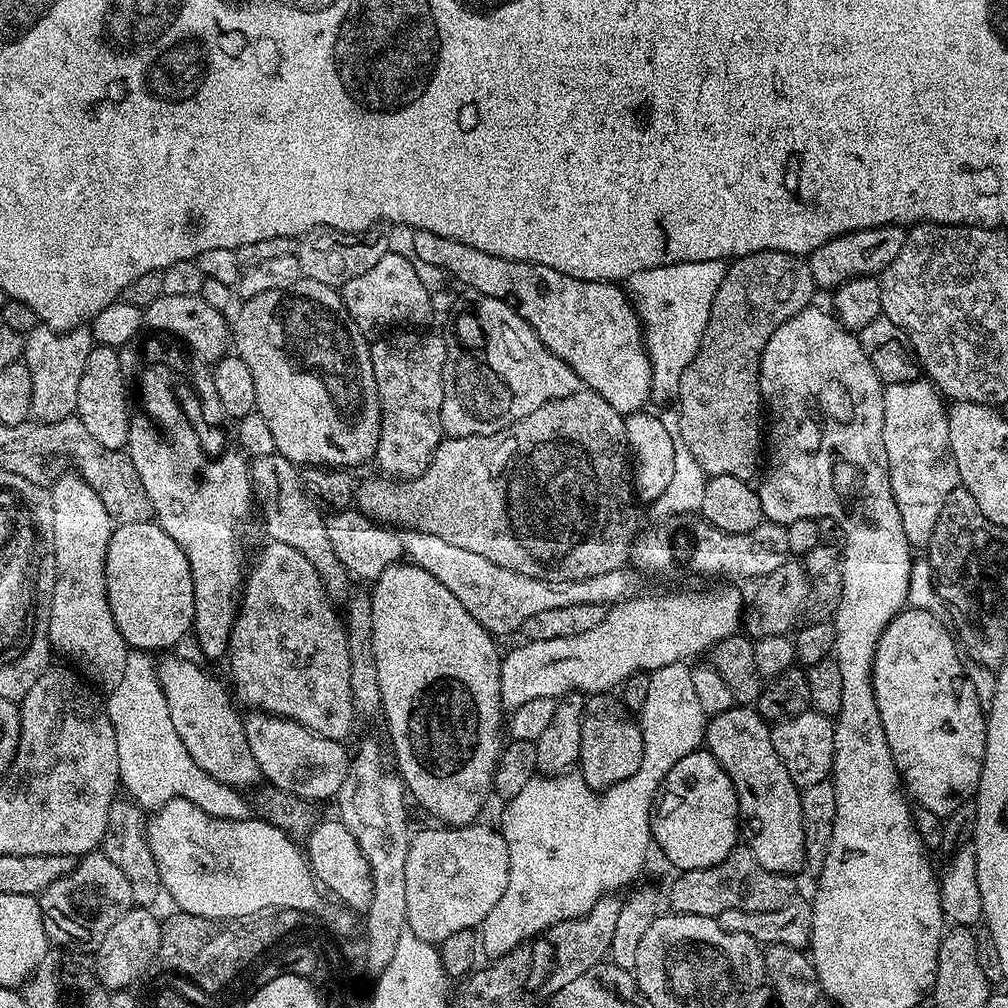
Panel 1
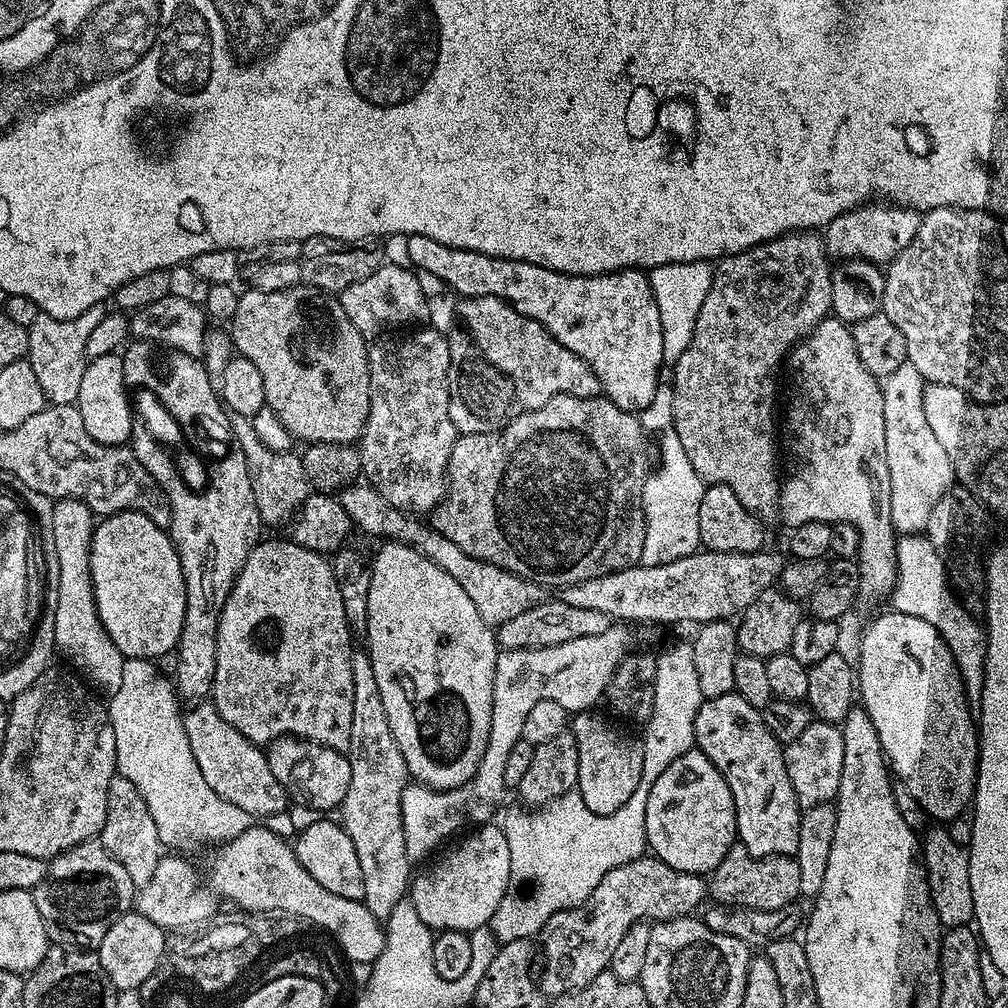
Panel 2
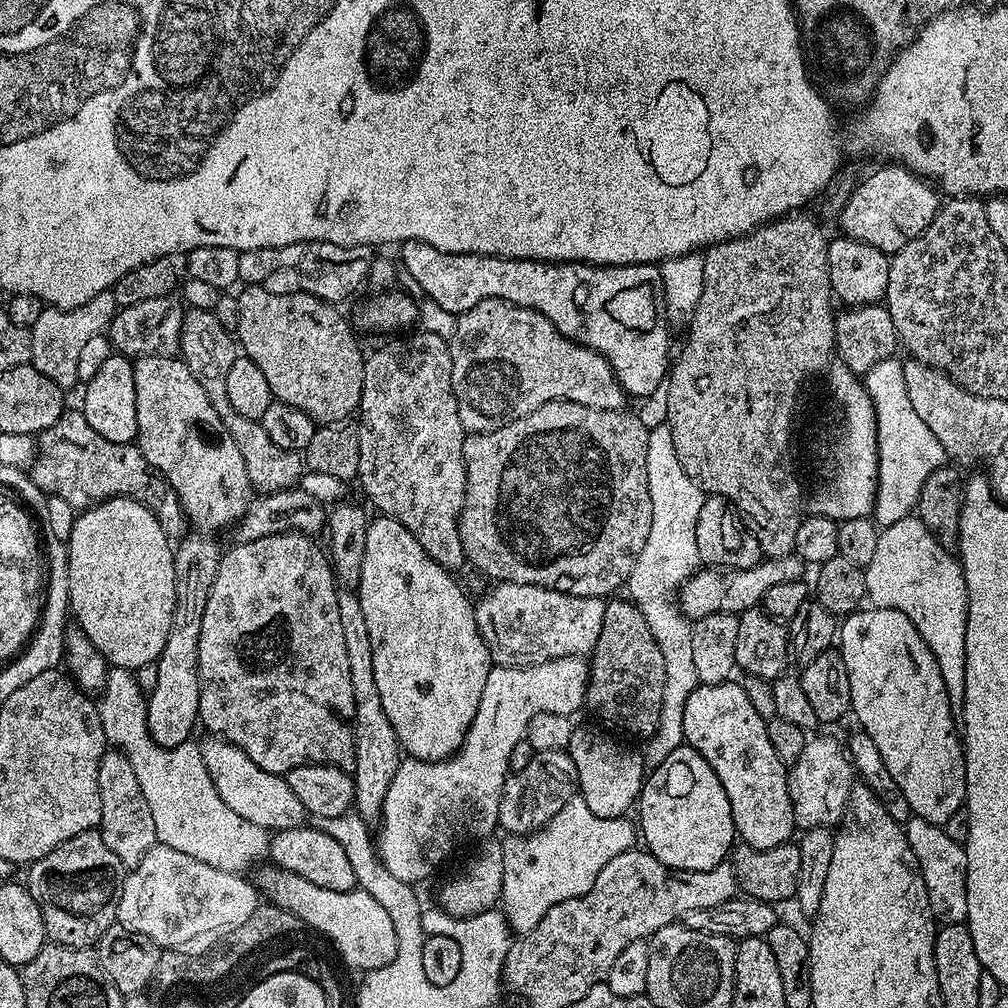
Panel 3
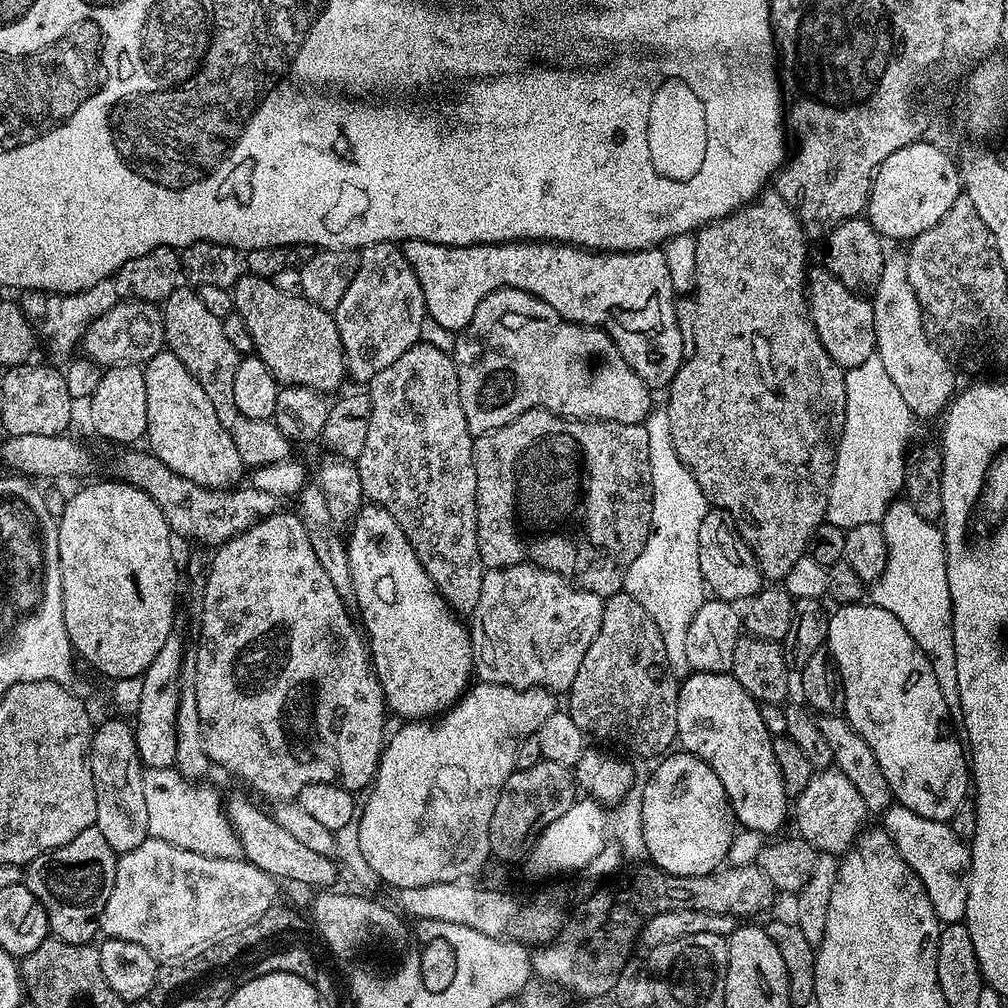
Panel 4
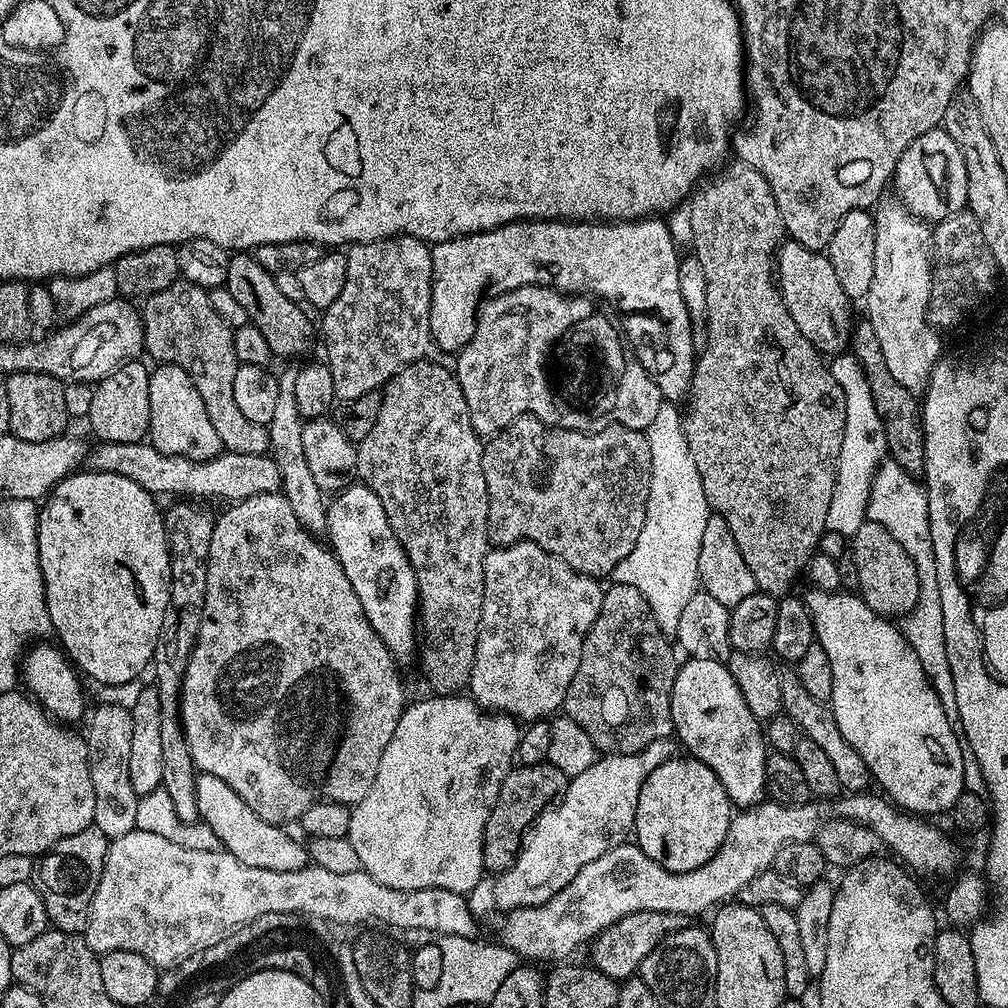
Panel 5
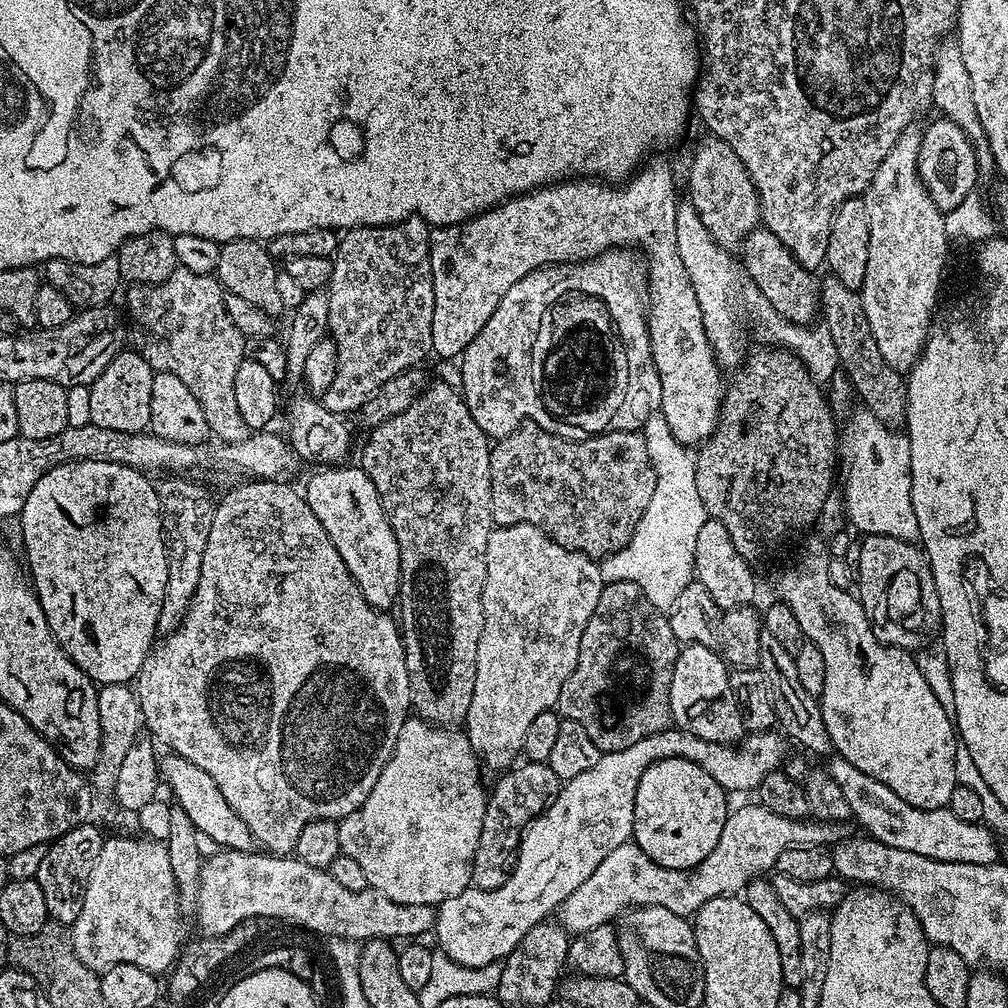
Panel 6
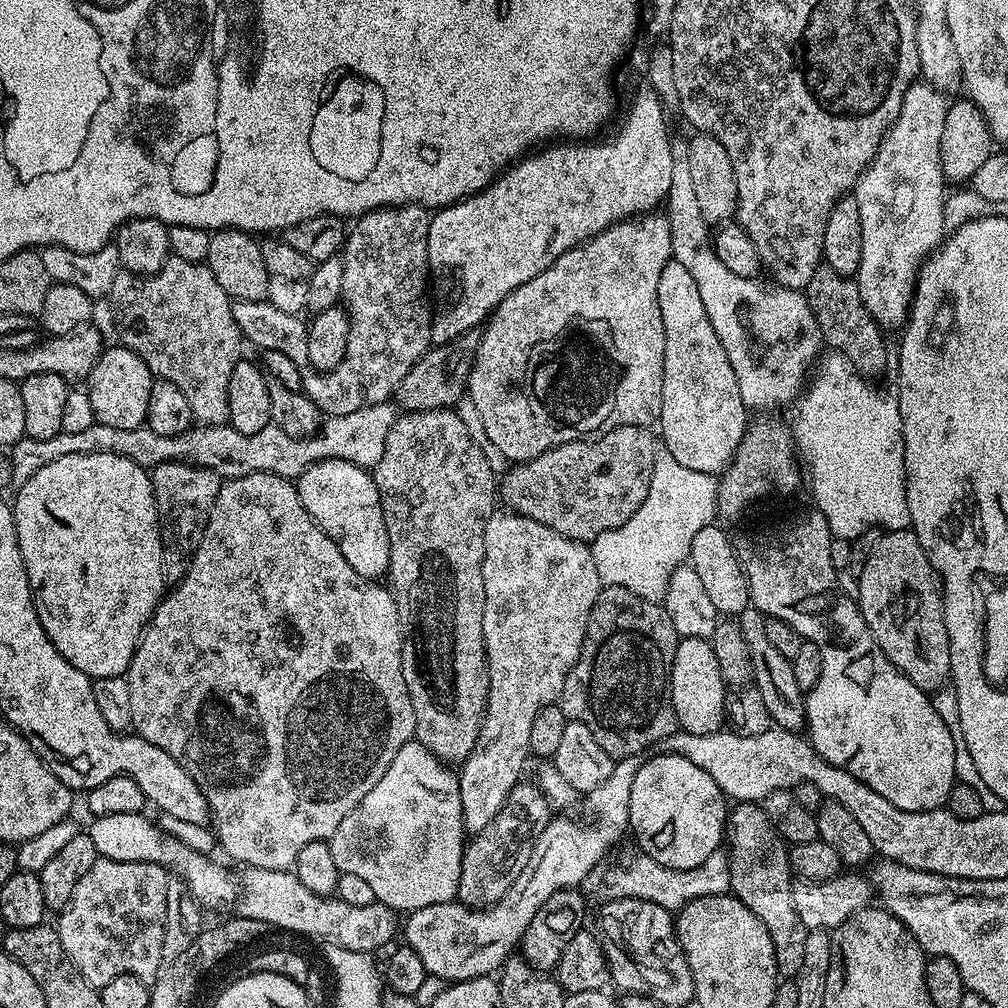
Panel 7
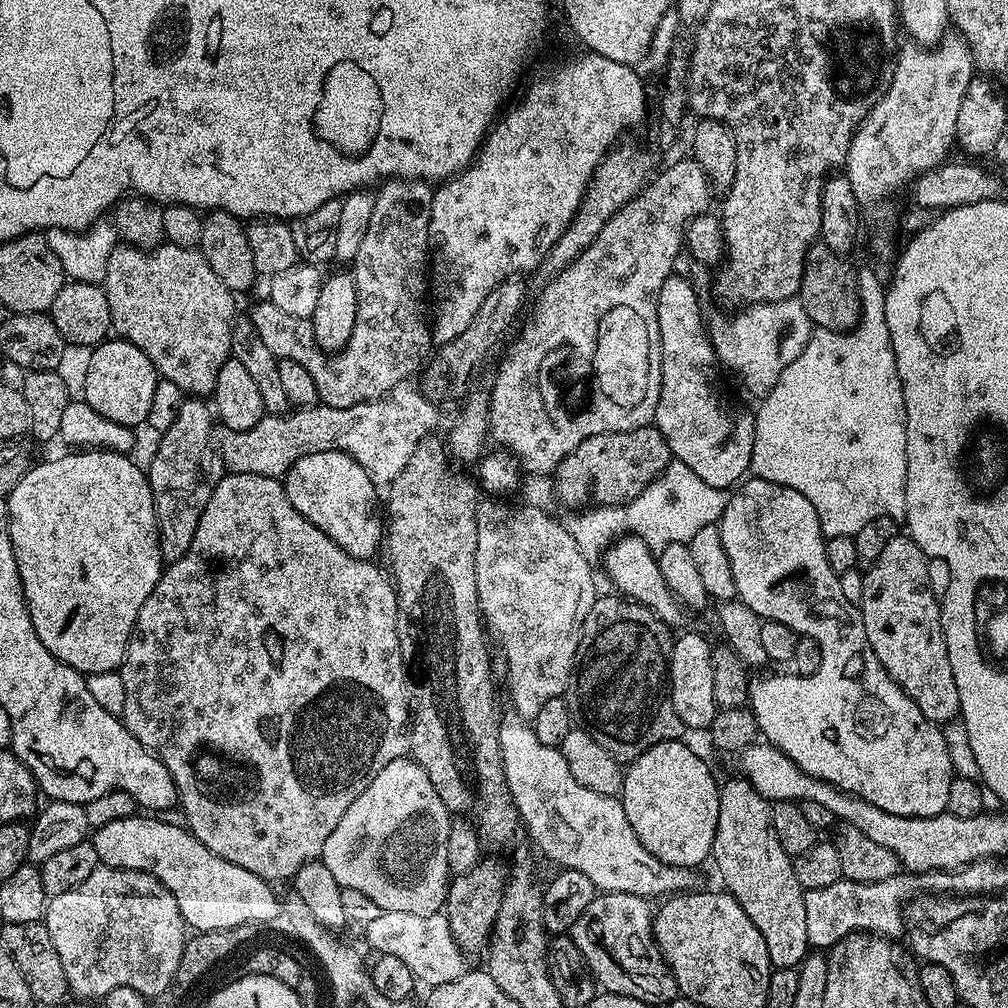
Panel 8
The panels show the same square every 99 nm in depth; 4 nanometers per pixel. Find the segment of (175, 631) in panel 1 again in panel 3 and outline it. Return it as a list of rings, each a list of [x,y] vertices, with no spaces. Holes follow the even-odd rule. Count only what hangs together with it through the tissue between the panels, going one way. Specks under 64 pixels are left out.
[[[116,496],[112,500],[103,500],[100,504],[95,504],[92,508],[85,508],[79,513],[70,530],[66,541],[68,550],[68,607],[70,609],[71,619],[75,627],[80,628],[86,638],[97,650],[103,654],[104,659],[109,665],[116,670],[141,670],[147,666],[155,665],[156,659],[162,654],[166,646],[166,638],[170,634],[170,622],[174,618],[174,606],[176,605],[176,571],[174,570],[173,545],[170,543],[168,536],[162,530],[158,518],[146,506],[142,506],[136,500],[131,500],[125,496]]]

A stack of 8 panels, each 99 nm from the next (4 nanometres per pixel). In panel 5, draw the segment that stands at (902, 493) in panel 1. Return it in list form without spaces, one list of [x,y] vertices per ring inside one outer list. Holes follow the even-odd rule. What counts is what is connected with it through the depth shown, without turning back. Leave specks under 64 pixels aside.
[[[851,352],[834,356],[829,363],[832,377],[842,388],[846,403],[846,430],[842,434],[842,450],[838,454],[834,494],[830,498],[830,510],[826,510],[826,529],[850,538],[862,526],[868,514],[868,491],[877,468],[885,459],[888,447],[884,427],[873,408],[873,396],[864,368]]]

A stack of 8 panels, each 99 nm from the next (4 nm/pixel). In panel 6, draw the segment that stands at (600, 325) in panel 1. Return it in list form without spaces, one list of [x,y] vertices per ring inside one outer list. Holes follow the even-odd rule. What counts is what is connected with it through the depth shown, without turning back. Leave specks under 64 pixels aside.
[[[660,158],[649,159],[621,184],[595,178],[561,180],[558,184],[535,188],[523,196],[503,200],[499,208],[478,214],[470,218],[467,224],[433,227],[428,238],[434,286],[432,352],[444,360],[455,361],[463,356],[466,346],[470,346],[478,330],[486,326],[490,314],[494,314],[498,302],[502,302],[502,294],[506,294],[506,290],[510,290],[518,278],[526,278],[526,274],[534,270],[550,264],[578,264],[581,260],[593,260],[612,248],[639,250],[646,257],[646,327],[652,364],[662,382],[660,412],[666,422],[670,422],[670,434],[674,434],[680,444],[703,444],[720,421],[720,404],[724,401],[726,380],[720,377],[722,369],[707,340],[702,309],[698,306],[686,269],[678,258],[678,189],[674,186],[671,166],[667,159],[656,159]]]

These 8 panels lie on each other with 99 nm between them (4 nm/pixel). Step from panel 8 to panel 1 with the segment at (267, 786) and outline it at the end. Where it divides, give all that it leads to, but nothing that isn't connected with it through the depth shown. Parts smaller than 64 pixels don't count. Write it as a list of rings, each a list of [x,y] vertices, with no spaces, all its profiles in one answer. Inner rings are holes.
[[[268,542],[265,545],[256,565],[253,568],[251,565],[243,581],[236,621],[230,634],[226,665],[232,671],[231,691],[245,709],[269,712],[271,716],[285,716],[319,736],[347,741],[358,713],[350,686],[348,631],[344,628],[341,613],[332,609],[335,608],[334,602],[324,589],[318,570],[310,566],[310,561],[303,554],[298,554],[294,546],[282,542]]]

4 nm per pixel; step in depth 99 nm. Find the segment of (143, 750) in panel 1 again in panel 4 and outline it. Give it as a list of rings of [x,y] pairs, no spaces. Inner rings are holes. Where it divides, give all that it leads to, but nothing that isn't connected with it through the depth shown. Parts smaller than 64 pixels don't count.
[[[145,768],[142,791],[146,793],[146,814],[150,817],[148,835],[153,840],[170,842],[170,846],[178,846],[182,850],[194,850],[194,854],[206,854],[206,858],[237,859],[241,855],[240,839],[228,821],[225,801],[204,782],[193,782],[181,772],[171,768]]]

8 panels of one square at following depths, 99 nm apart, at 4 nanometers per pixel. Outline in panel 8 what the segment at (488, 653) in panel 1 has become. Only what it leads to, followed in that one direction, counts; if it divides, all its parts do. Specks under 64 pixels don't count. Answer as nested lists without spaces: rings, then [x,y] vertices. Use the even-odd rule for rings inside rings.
[[[344,452],[306,454],[298,458],[294,466],[290,466],[290,470],[282,478],[282,483],[290,502],[294,502],[294,510],[314,522],[314,526],[318,526],[318,530],[322,530],[322,534],[329,536],[335,544],[342,546],[346,554],[359,560],[372,560],[379,548],[381,551],[386,540],[386,524],[382,519],[381,501],[380,504],[376,501],[378,485],[370,478],[370,474],[366,474],[366,470],[362,470],[362,466],[358,466],[358,462],[354,462],[354,458]]]

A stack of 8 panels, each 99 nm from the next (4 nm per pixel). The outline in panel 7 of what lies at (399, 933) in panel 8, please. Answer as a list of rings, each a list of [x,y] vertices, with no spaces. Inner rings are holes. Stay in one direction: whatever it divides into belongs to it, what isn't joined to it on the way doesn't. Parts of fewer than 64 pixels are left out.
[[[628,754],[617,759],[606,782],[584,797],[586,820],[567,820],[564,814],[549,819],[531,841],[532,853],[514,886],[489,908],[467,908],[465,904],[447,900],[431,904],[407,913],[402,924],[403,943],[422,958],[428,975],[437,976],[445,982],[473,980],[479,976],[492,976],[517,949],[520,939],[526,934],[526,926],[534,914],[550,898],[563,888],[583,885],[583,880],[592,872],[592,867],[615,846],[623,832],[629,831],[630,786],[634,786],[634,774],[638,774],[642,760],[639,755]]]

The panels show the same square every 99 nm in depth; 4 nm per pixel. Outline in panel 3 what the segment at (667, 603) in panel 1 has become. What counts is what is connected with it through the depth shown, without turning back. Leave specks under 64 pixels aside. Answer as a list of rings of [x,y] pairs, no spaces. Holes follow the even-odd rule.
[[[567,656],[566,658],[558,658],[550,662],[542,662],[535,664],[529,668],[501,668],[493,666],[488,672],[486,678],[486,687],[482,689],[482,702],[478,702],[478,714],[474,714],[474,722],[469,726],[466,738],[462,742],[462,746],[449,756],[447,760],[414,760],[411,758],[401,759],[398,770],[394,774],[394,782],[390,782],[390,790],[386,790],[386,802],[384,803],[384,815],[378,821],[378,829],[380,828],[380,836],[378,832],[378,853],[379,860],[384,864],[386,870],[390,874],[394,874],[396,878],[400,878],[402,882],[413,886],[419,885],[419,880],[424,880],[459,844],[468,844],[471,840],[475,842],[483,841],[492,831],[498,828],[498,802],[502,798],[502,790],[504,789],[504,780],[509,776],[508,763],[510,762],[510,750],[514,750],[514,746],[518,746],[518,742],[525,739],[530,726],[530,718],[534,718],[534,714],[562,714],[563,716],[572,716],[581,707],[586,704],[588,694],[588,665],[589,661],[582,656]]]

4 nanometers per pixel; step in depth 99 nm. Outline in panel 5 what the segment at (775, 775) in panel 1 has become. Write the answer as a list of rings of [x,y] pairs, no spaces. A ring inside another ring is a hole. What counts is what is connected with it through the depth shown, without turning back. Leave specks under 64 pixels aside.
[[[691,658],[685,661],[677,667],[672,687],[675,739],[691,759],[701,760],[714,770],[737,809],[755,808],[768,791],[766,758],[769,749],[762,721],[750,714],[750,706],[746,706],[746,698],[742,698],[742,690],[738,690],[738,682],[734,682],[727,663]]]

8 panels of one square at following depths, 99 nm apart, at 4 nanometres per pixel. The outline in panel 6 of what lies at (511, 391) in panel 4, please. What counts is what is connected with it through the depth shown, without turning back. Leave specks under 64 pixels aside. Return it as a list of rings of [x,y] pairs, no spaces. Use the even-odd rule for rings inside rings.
[[[612,248],[608,252],[603,252],[601,256],[596,256],[593,260],[581,260],[578,264],[550,264],[538,270],[534,270],[530,274],[526,274],[526,278],[518,278],[518,282],[514,282],[514,286],[510,286],[510,290],[506,290],[506,294],[502,294],[502,302],[498,302],[494,314],[490,314],[489,320],[486,321],[486,326],[482,326],[482,328],[478,330],[475,338],[470,342],[470,346],[466,346],[463,356],[459,357],[458,360],[458,365],[460,364],[460,384],[458,383],[458,388],[464,397],[470,414],[474,418],[474,422],[478,422],[478,426],[493,441],[501,440],[504,436],[515,432],[516,429],[521,427],[525,422],[531,422],[533,425],[540,427],[544,432],[549,432],[555,436],[564,436],[568,440],[582,440],[585,439],[585,437],[599,436],[601,432],[635,432],[643,429],[644,423],[647,422],[651,416],[657,415],[657,413],[660,412],[662,382],[658,378],[658,370],[656,367],[652,364],[648,368],[606,368],[606,362],[602,364],[600,360],[596,362],[596,366],[592,366],[592,364],[594,364],[594,358],[596,358],[594,354],[600,354],[600,352],[606,354],[606,346],[604,346],[604,348],[602,348],[600,344],[590,344],[590,346],[588,346],[588,344],[584,344],[584,342],[580,342],[580,346],[586,346],[586,348],[592,352],[592,354],[588,356],[590,362],[584,362],[586,354],[584,354],[584,356],[578,354],[578,352],[582,352],[582,350],[566,348],[566,350],[560,350],[562,356],[572,356],[572,354],[576,352],[574,356],[578,356],[580,360],[578,360],[578,358],[576,358],[576,360],[558,360],[560,366],[556,366],[556,360],[554,360],[554,364],[552,364],[550,358],[552,358],[552,356],[554,356],[554,358],[558,356],[558,354],[554,352],[554,350],[556,350],[554,344],[556,344],[556,340],[562,344],[562,332],[560,332],[560,334],[554,334],[554,332],[556,332],[556,330],[554,330],[556,322],[552,320],[552,328],[550,328],[550,326],[546,326],[546,318],[550,318],[552,314],[562,314],[562,304],[568,302],[568,298],[574,298],[574,296],[586,296],[586,298],[598,302],[599,307],[601,304],[601,306],[604,307],[601,309],[604,310],[608,310],[611,304],[616,304],[619,300],[643,301],[646,296],[645,284],[646,280],[642,275],[641,257],[631,248]]]

